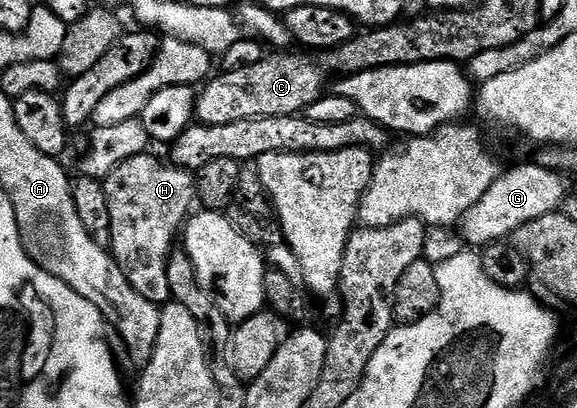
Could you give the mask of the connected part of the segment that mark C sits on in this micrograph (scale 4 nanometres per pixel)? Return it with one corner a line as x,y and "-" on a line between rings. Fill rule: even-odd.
277,51
274,57
269,57
269,55
262,56
261,61
259,63
251,63
251,67
239,67
238,69
231,69
228,71
221,71
221,74
218,75
217,78
214,76
212,79
206,80
204,82
203,88
205,90
198,92
195,97
195,117
200,124
203,125
217,125
217,124
227,124
227,123
235,123
236,120
255,120
261,117
271,117
271,116
293,116
296,117
298,115
304,114
306,110
308,110
310,105
314,105
318,99
323,96
326,92
325,89
325,73
320,69
319,66
316,65
315,62
312,61
312,56
302,55
300,52
297,53
281,53
285,51

